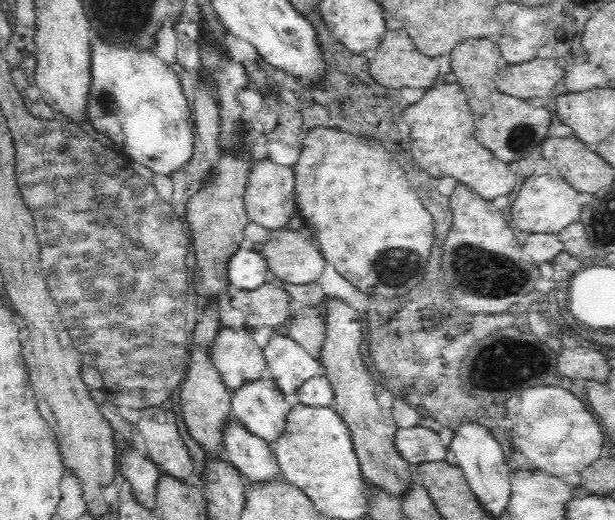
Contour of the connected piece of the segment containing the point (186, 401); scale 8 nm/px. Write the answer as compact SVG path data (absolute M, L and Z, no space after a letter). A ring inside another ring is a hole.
M209 303L200 308L197 325L194 329L192 343L191 364L187 373L187 381L180 391L181 417L187 426L189 435L203 447L206 457L219 459L223 451L227 451L225 433L227 427L234 420L231 393L222 381L219 370L212 361L215 337L219 333L220 313L216 303Z

